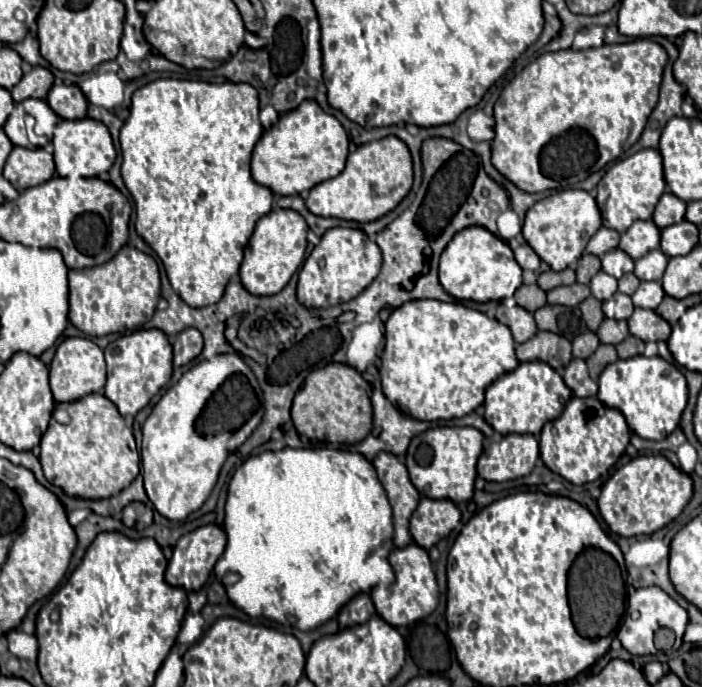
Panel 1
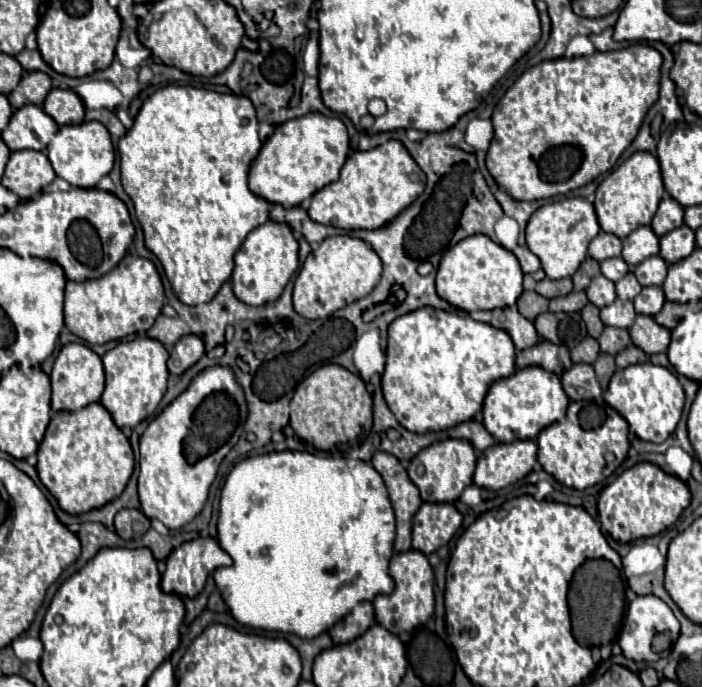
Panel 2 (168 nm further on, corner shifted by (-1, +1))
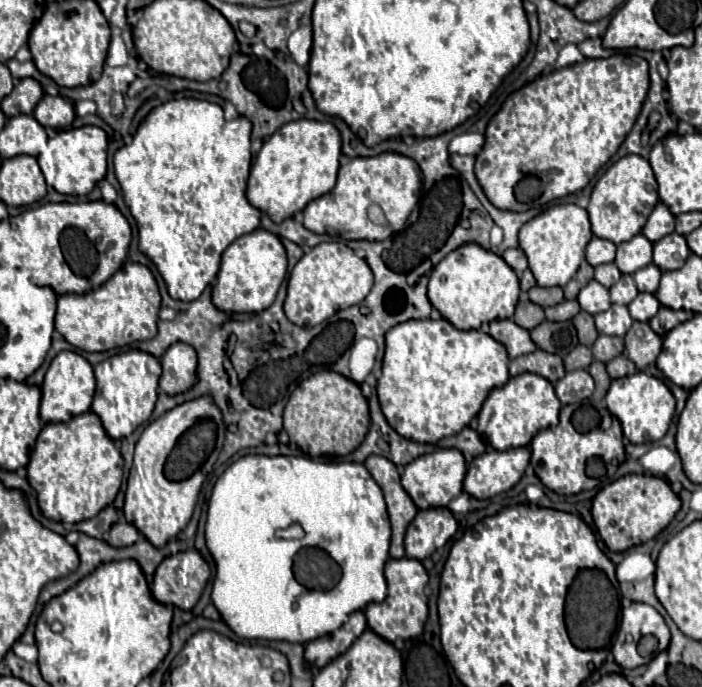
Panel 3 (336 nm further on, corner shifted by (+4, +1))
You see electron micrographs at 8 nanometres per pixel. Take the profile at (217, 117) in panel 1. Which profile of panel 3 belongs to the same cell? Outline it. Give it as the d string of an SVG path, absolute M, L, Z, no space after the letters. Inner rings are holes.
M170 100L154 108L132 142L114 156L116 178L126 194L126 204L138 224L140 252L144 252L162 274L174 300L196 300L202 290L214 282L222 252L242 234L260 226L260 210L246 200L246 180L250 172L250 120L244 116L226 120L218 104L204 100Z

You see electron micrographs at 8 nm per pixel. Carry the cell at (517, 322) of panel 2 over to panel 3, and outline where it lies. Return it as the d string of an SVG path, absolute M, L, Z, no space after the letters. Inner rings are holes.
M494 320L490 322L490 336L498 340L510 358L530 354L536 350L536 344L530 340L530 332L524 328L518 328L512 320Z

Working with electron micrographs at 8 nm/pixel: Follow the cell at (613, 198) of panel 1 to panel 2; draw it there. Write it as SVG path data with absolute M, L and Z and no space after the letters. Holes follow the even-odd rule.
M635 152L619 168L615 168L597 188L595 212L599 226L605 232L611 232L619 238L625 238L639 226L649 226L651 218L661 202L665 188L661 180L659 160L651 152Z

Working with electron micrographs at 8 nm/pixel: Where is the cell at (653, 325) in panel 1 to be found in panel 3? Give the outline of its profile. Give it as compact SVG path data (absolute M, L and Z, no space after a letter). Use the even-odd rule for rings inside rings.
M634 322L624 340L626 356L636 364L638 370L646 370L650 364L654 364L662 350L662 340L648 322Z

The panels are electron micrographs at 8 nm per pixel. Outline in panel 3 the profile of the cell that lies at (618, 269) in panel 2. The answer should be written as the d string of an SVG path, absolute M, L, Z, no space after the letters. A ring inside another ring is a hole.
M600 264L594 268L594 280L598 280L604 288L610 288L620 280L620 270L616 268L616 264Z

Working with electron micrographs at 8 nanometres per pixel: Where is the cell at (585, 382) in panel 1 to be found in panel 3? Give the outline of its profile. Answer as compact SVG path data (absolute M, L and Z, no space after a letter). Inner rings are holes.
M586 370L566 372L562 380L556 384L556 396L562 404L574 404L590 398L594 392L594 380Z

